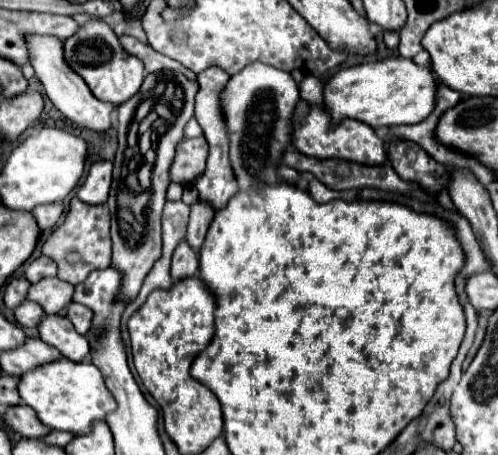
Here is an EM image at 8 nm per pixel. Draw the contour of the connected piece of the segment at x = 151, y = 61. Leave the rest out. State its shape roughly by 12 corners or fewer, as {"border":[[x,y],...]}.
{"border":[[121,37],[131,55],[143,59],[149,73],[181,71],[197,77],[181,63],[153,51],[133,37]]}

